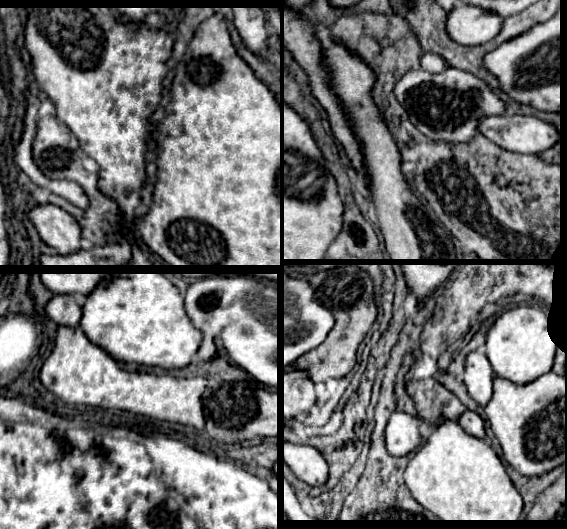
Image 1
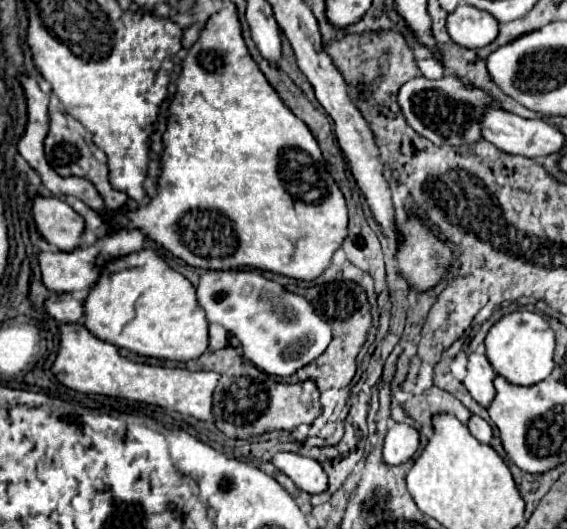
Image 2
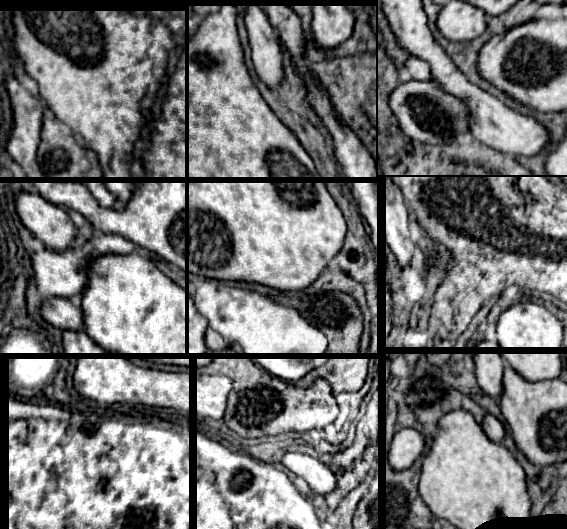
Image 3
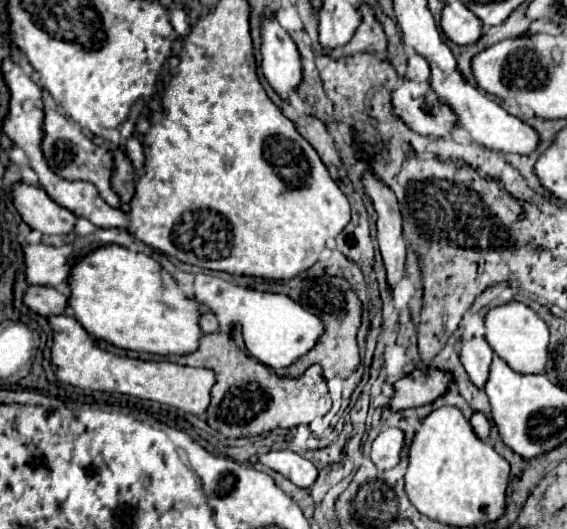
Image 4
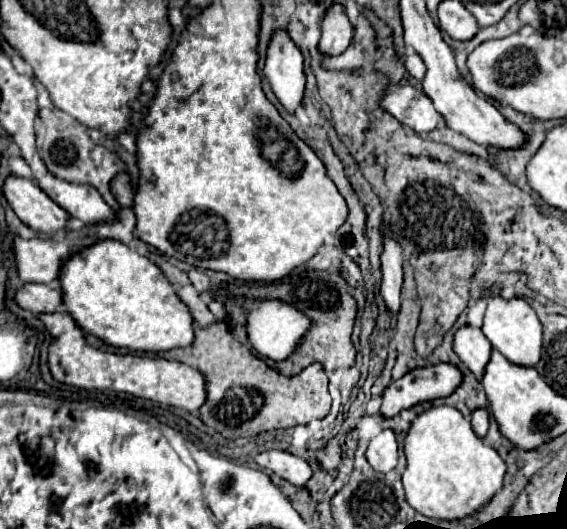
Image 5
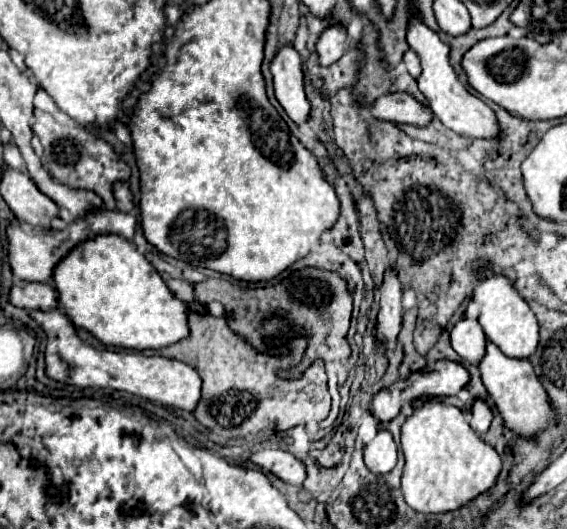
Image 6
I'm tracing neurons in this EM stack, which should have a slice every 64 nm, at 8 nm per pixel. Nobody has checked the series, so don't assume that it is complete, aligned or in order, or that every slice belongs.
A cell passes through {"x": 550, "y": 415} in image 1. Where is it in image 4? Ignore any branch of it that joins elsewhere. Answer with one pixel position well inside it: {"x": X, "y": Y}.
{"x": 534, "y": 417}

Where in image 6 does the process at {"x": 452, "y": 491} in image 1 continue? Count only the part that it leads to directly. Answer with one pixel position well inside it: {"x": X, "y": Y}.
{"x": 447, "y": 464}

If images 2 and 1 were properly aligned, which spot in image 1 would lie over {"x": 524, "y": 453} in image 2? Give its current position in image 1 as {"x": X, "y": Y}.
{"x": 519, "y": 447}

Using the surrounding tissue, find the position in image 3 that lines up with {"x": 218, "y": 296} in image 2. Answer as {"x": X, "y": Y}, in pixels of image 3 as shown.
{"x": 217, "y": 306}

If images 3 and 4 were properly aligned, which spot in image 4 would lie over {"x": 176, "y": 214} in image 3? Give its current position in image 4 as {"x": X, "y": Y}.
{"x": 183, "y": 213}

